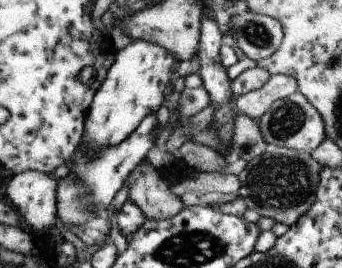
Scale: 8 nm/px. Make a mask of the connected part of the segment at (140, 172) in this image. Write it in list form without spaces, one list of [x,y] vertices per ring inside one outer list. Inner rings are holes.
[[[145,161],[130,173],[126,185],[130,185],[130,199],[138,203],[148,219],[172,219],[186,207],[180,196],[170,192],[165,170],[146,165]]]

